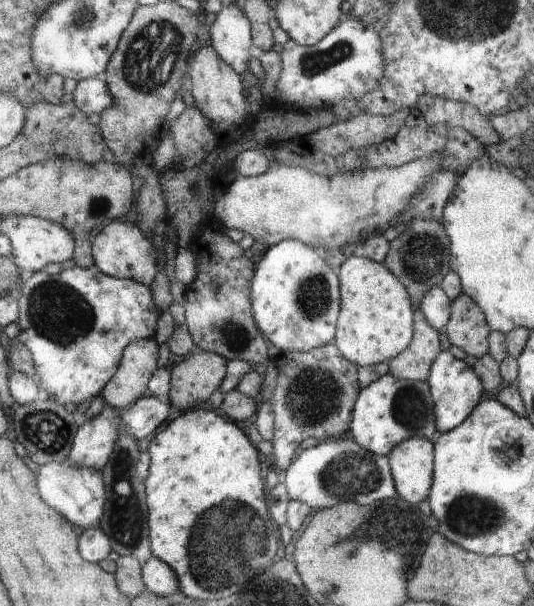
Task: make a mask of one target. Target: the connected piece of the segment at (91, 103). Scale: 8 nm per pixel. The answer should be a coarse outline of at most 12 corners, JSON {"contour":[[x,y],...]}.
{"contour":[[106,78],[78,83],[74,101],[84,113],[115,103]]}

